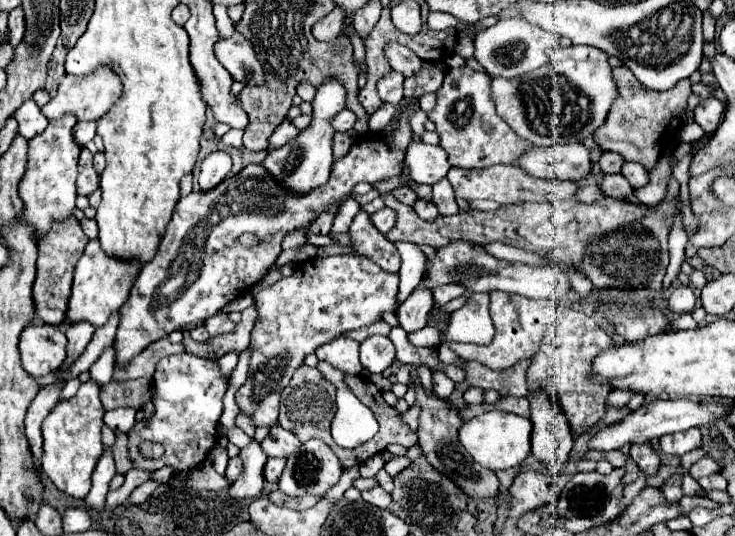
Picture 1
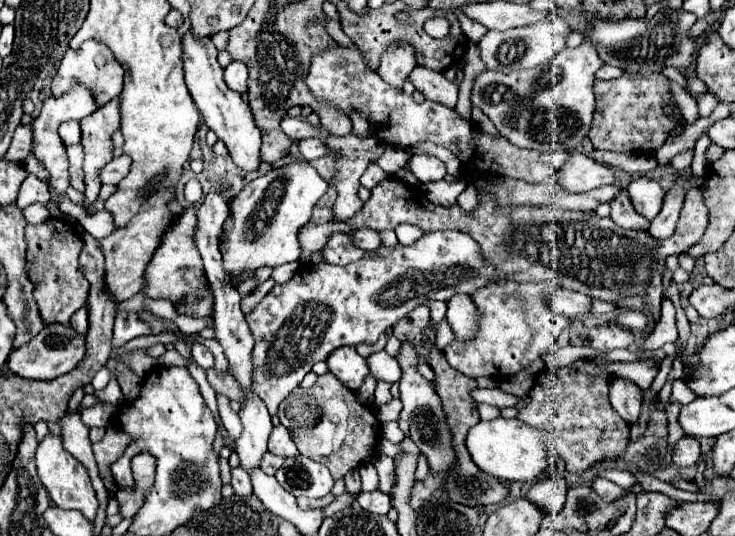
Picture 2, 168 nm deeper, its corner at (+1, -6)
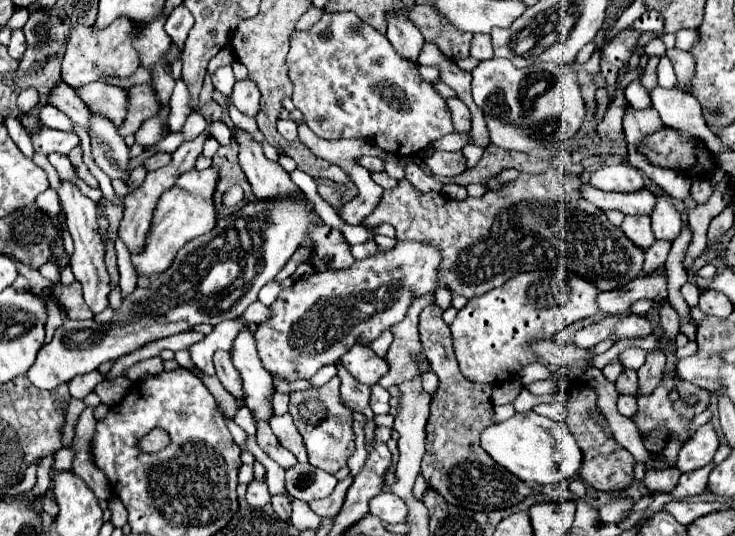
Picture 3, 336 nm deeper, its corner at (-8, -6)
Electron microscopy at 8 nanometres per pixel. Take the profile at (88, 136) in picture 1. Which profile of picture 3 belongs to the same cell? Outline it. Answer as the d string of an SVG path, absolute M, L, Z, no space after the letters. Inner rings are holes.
M46 105L40 111L40 119L46 127L54 127L54 129L60 129L60 131L74 131L72 119L66 113L62 113L60 109L52 107L52 105Z

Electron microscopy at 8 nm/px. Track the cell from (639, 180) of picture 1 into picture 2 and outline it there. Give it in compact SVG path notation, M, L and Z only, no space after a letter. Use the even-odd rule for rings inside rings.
M639 177L639 179L629 183L627 191L629 191L629 199L631 199L635 211L639 215L643 215L645 219L649 219L649 221L655 219L655 215L663 207L665 191L661 189L661 185L657 181L653 181L653 179Z

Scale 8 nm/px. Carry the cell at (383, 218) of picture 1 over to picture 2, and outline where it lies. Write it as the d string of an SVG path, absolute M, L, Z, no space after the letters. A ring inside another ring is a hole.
M361 229L361 231L355 231L353 243L355 243L355 247L359 247L363 251L373 251L373 249L377 249L381 245L381 239L379 239L377 231Z

